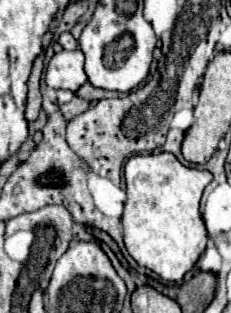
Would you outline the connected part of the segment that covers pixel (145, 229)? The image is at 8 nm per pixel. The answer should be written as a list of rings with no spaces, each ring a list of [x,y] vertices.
[[[171,152],[137,154],[131,156],[125,164],[125,180],[127,180],[127,202],[123,212],[123,238],[131,258],[139,266],[153,270],[167,282],[181,282],[183,276],[195,266],[197,258],[201,256],[207,244],[207,230],[199,212],[199,200],[205,186],[213,180],[211,172],[187,168]]]

